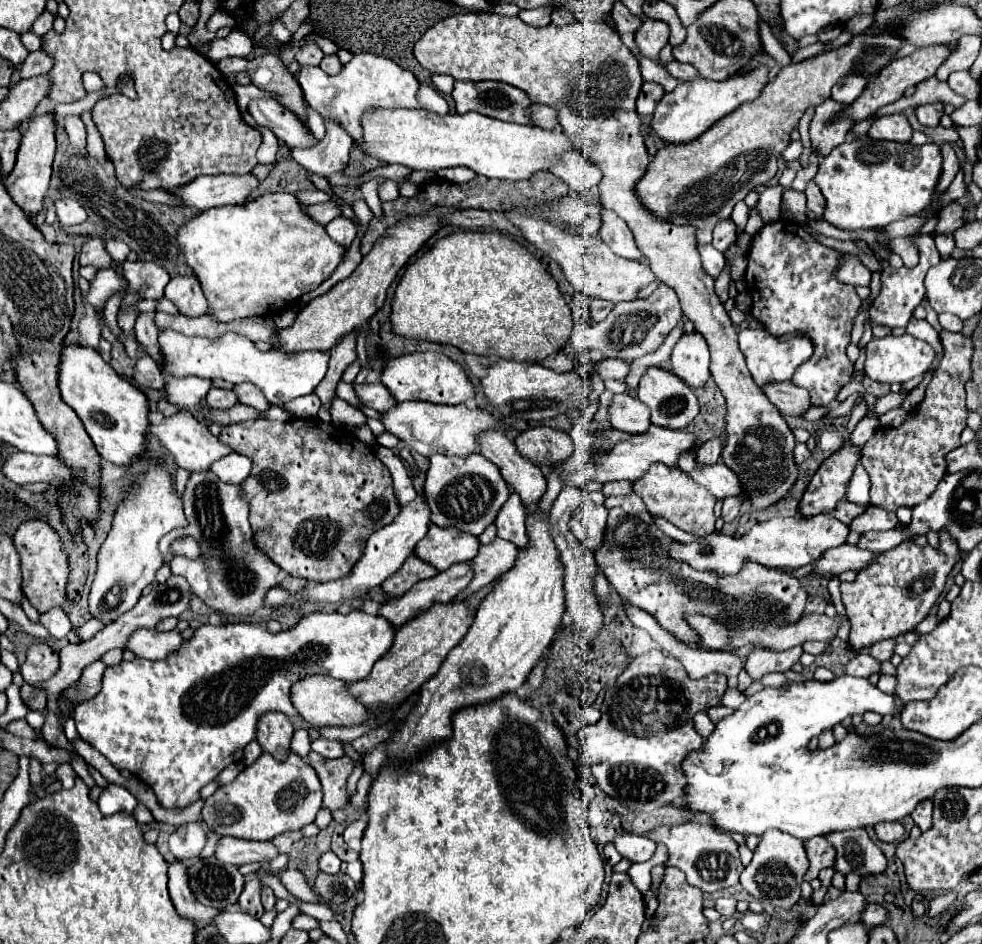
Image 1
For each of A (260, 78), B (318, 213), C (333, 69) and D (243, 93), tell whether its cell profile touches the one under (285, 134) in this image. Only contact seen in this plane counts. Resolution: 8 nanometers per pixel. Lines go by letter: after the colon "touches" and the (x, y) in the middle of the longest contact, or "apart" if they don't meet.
A: touches (290, 111)
B: apart
C: apart
D: touches (258, 98)

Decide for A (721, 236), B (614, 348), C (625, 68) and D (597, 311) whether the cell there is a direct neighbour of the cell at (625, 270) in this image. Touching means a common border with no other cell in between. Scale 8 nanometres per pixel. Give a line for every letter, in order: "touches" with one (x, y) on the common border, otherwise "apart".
A: apart
B: touches (625, 300)
C: touches (650, 268)
D: touches (603, 299)

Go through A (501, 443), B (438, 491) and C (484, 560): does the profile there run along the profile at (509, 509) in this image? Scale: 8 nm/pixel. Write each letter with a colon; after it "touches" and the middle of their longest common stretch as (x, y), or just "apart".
A: touches (520, 498)
B: touches (501, 507)
C: touches (508, 541)

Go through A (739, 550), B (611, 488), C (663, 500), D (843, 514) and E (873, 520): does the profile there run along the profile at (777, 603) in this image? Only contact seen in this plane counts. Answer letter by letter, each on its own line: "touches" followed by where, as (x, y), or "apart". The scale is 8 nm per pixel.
A: touches (712, 571)
B: touches (619, 495)
C: touches (643, 502)
D: apart
E: apart

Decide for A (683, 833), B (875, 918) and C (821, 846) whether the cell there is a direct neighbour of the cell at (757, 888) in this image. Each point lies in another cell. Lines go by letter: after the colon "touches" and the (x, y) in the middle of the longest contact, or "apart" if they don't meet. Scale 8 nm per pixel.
A: touches (739, 877)
B: apart
C: touches (807, 858)

